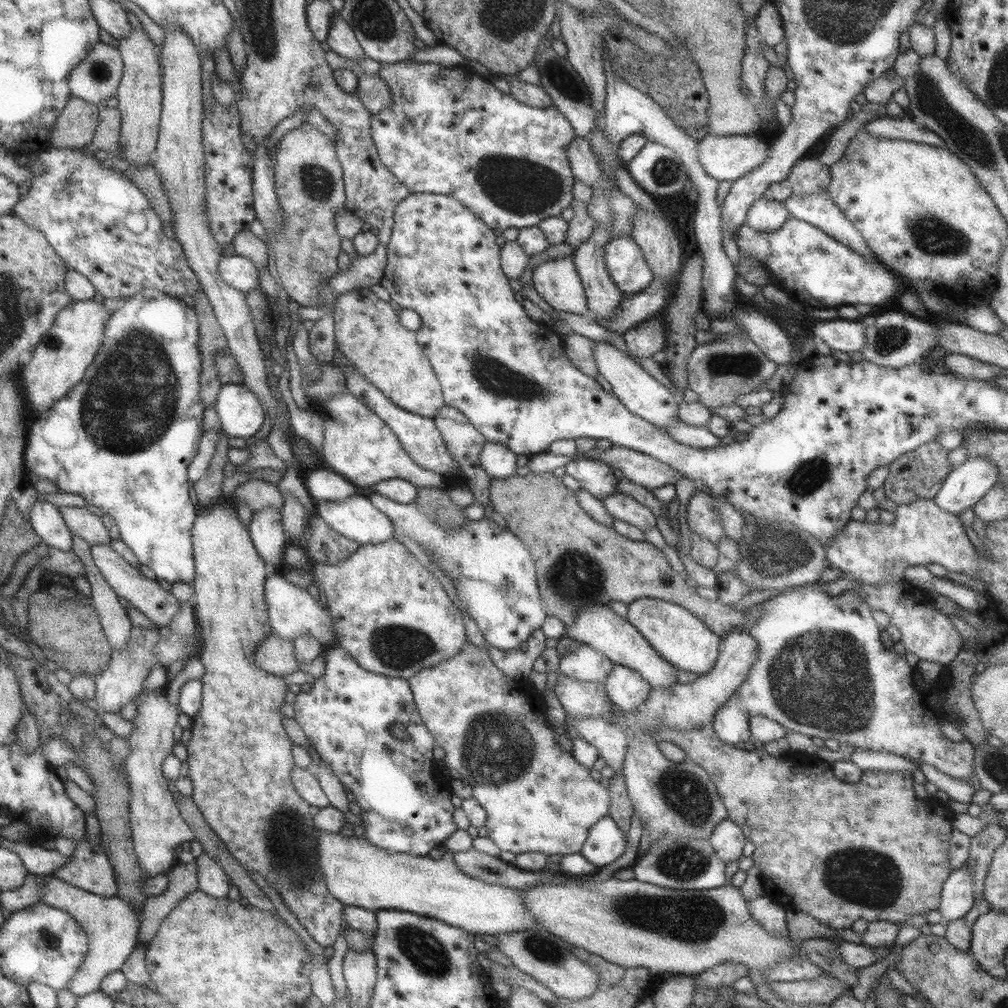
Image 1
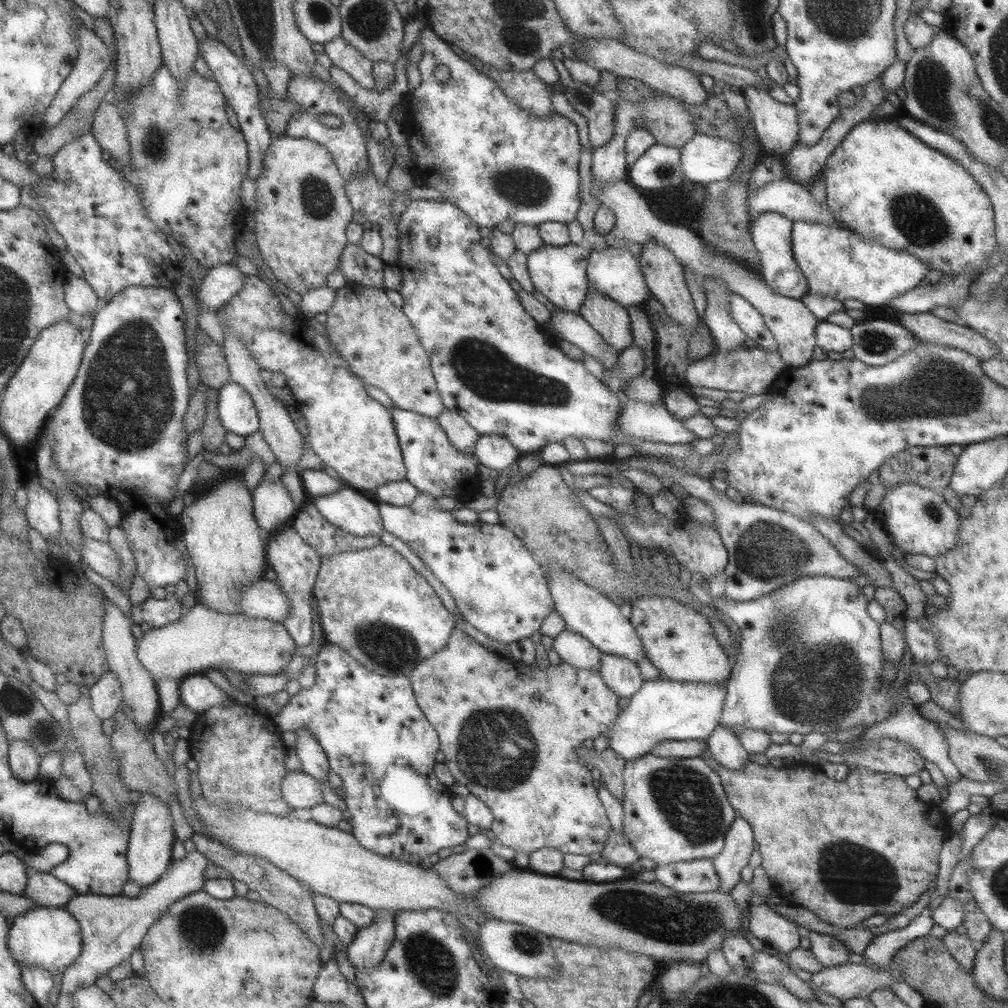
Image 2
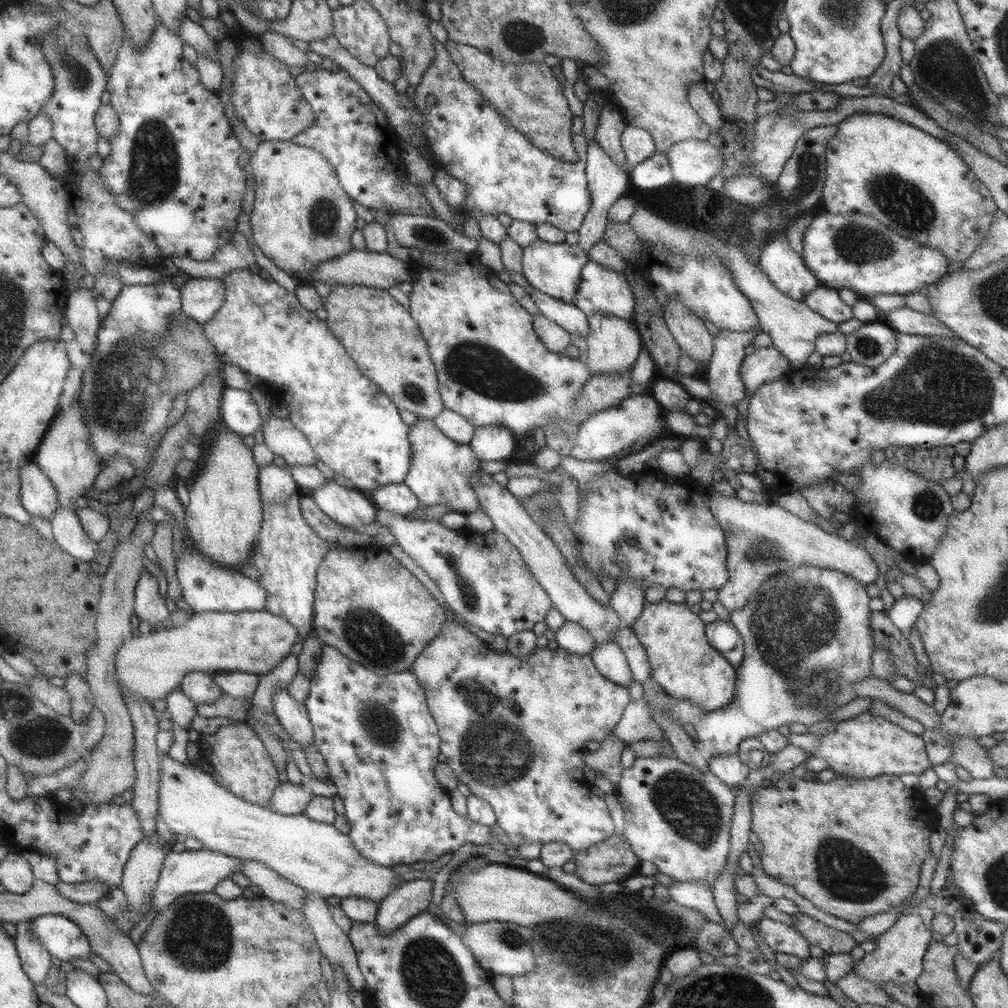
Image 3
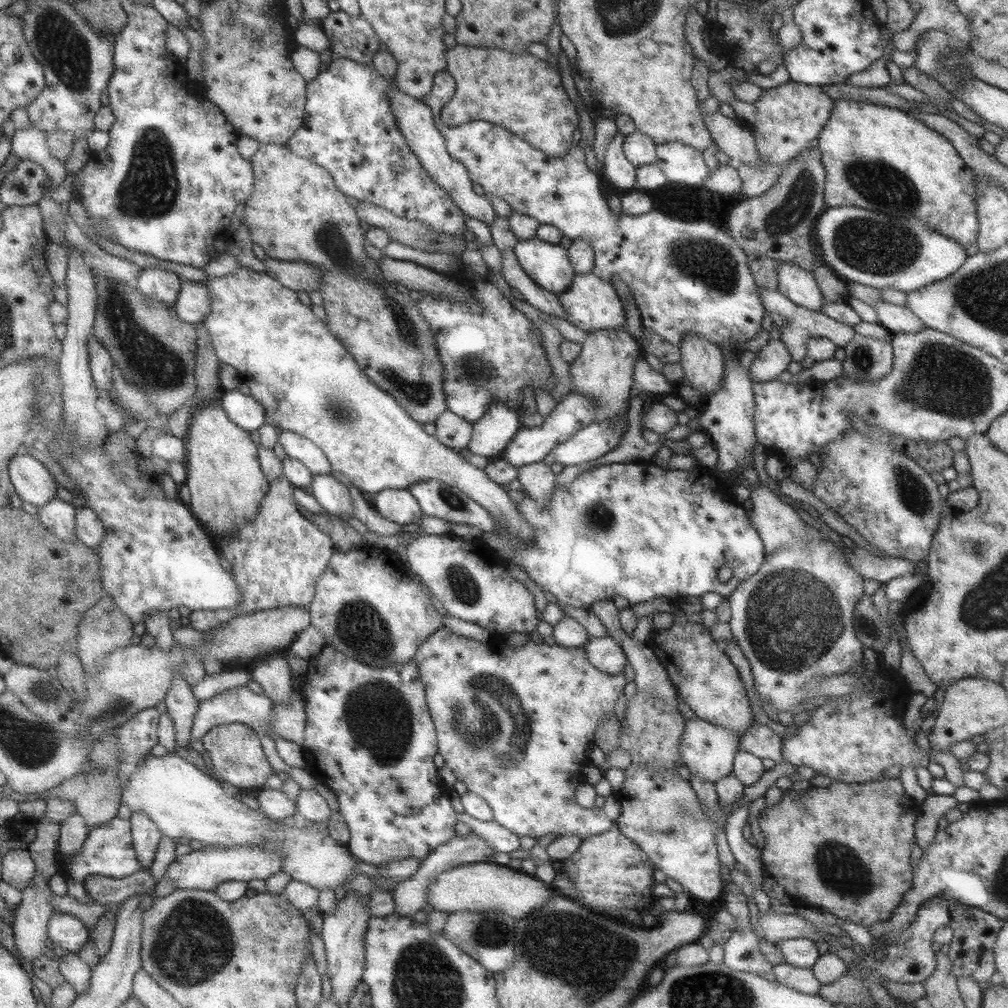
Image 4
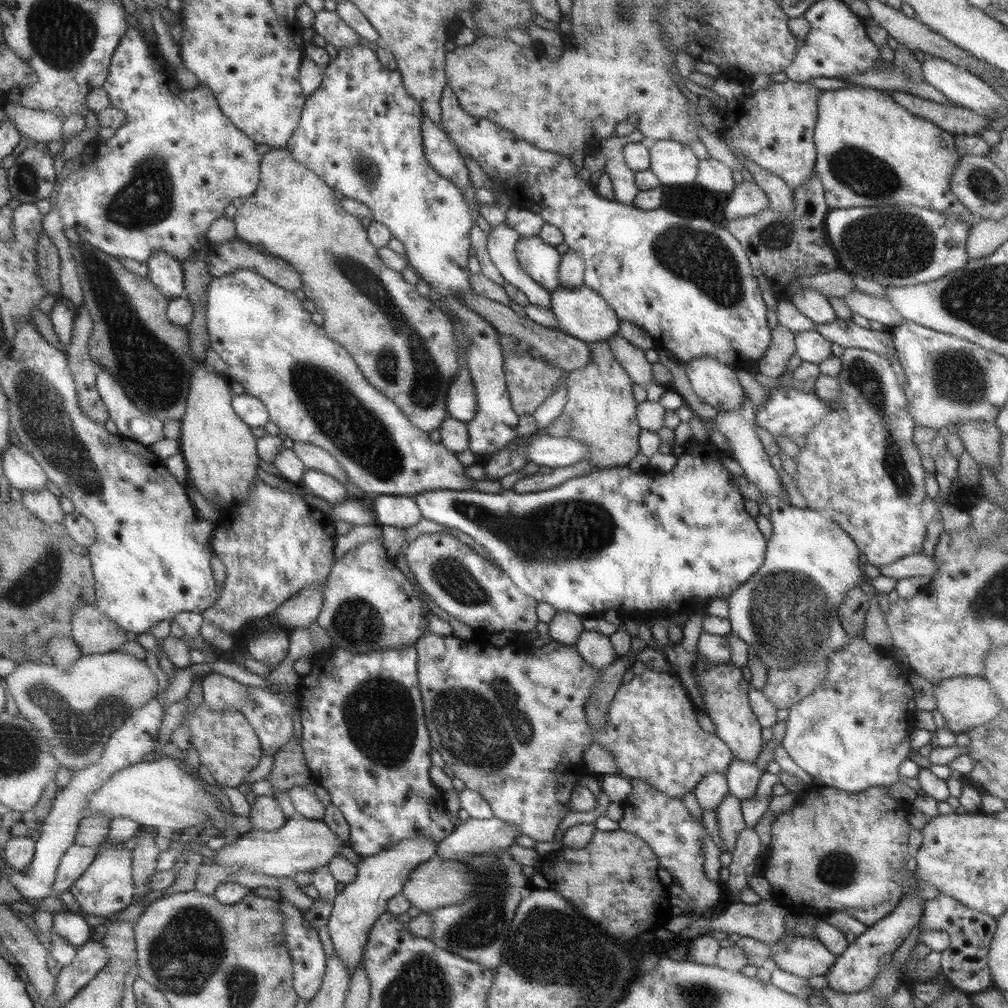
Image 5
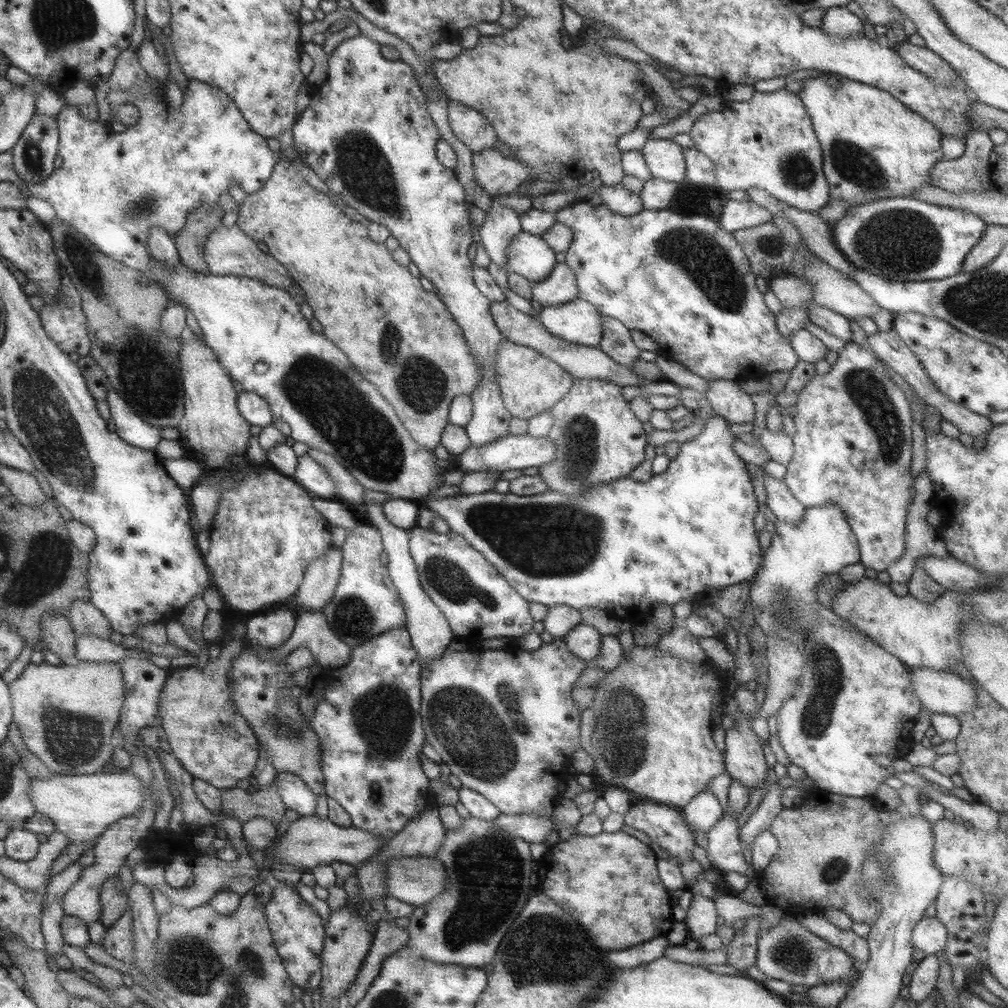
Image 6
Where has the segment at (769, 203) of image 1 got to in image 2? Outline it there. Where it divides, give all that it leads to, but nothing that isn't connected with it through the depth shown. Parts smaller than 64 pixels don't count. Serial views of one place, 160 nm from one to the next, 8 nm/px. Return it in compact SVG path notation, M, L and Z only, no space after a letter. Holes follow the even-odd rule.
M777 212L753 216L749 229L761 258L761 272L766 284L778 294L800 300L807 292L807 278L794 260L791 251L793 221Z

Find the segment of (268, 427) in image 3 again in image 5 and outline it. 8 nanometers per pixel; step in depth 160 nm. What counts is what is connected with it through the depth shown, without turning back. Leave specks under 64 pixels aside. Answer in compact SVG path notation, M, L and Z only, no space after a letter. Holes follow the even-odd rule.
M293 441L291 449L307 470L314 469L332 476L343 485L350 482L350 478L346 475L344 469L340 467L339 462L327 450L302 441Z

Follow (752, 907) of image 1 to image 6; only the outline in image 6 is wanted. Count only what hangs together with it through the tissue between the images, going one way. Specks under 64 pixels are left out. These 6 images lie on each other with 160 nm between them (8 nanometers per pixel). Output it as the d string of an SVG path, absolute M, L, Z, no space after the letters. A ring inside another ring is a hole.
M783 915L777 924L760 930L755 963L758 969L767 977L789 982L792 986L801 984L810 988L816 987L817 984L838 981L846 981L852 986L858 978L856 960L844 950L812 934L802 923L794 919L796 918L791 915Z

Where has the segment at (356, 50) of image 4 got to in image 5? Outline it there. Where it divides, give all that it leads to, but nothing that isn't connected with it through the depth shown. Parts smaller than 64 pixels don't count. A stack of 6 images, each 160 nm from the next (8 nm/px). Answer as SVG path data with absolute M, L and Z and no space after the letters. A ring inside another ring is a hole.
M326 9L318 11L312 27L317 34L324 36L336 49L360 45L361 36L351 26L348 26L336 14L336 11Z

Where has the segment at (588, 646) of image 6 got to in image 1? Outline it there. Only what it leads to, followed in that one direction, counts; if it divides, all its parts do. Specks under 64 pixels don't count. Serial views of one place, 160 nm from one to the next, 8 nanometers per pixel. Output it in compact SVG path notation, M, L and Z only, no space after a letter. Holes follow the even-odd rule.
M621 664L614 665L604 683L611 702L625 712L635 712L645 706L653 689L638 672Z

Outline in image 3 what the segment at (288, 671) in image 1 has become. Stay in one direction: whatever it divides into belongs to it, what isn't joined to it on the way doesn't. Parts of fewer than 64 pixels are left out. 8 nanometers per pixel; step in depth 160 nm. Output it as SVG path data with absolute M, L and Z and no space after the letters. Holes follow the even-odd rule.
M267 611L195 612L183 625L168 630L151 630L125 640L115 654L117 681L122 694L134 695L137 699L158 700L166 698L170 692L179 688L183 678L193 670L211 674L218 670L258 675L269 673L292 652L292 646L299 640L298 631L290 622Z

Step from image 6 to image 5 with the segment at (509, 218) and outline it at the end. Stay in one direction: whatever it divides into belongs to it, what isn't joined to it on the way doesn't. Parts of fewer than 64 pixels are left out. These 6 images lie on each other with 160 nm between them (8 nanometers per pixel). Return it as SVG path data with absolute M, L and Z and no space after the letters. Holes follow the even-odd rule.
M507 224L492 228L488 234L487 249L500 274L512 286L528 297L530 304L551 308L551 291L538 284L522 267L517 259L516 247L521 234Z

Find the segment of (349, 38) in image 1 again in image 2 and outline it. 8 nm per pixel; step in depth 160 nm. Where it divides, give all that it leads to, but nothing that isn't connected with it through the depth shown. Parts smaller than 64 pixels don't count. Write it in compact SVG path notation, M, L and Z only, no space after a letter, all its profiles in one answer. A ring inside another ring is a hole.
M342 35L324 45L325 53L338 68L347 72L360 86L375 90L372 60L364 56Z

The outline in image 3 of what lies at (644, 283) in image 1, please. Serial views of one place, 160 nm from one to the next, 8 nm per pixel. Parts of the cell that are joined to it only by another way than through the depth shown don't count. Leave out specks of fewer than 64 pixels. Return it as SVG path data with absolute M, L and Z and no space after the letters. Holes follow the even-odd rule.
M589 260L582 268L574 305L588 317L602 313L632 319L635 315L635 294L625 273Z

